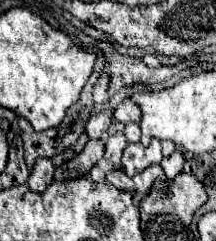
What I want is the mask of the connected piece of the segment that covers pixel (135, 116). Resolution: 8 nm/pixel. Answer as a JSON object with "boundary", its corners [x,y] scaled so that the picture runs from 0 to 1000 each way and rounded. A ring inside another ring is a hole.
{"boundary":[[[597,402],[532,444],[523,477],[532,477],[532,494],[551,494],[560,510],[653,502],[653,452],[644,452],[644,436],[634,436],[616,411],[597,411]]]}

